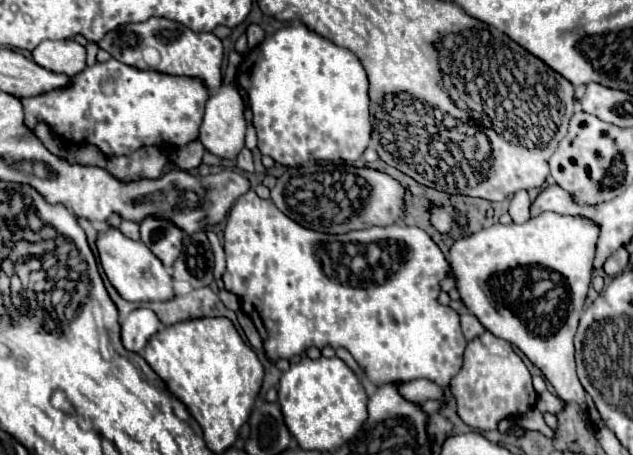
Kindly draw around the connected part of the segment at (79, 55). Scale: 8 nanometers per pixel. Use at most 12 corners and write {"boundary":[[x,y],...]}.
{"boundary":[[48,40],[32,50],[34,62],[56,74],[86,68],[86,48]]}

